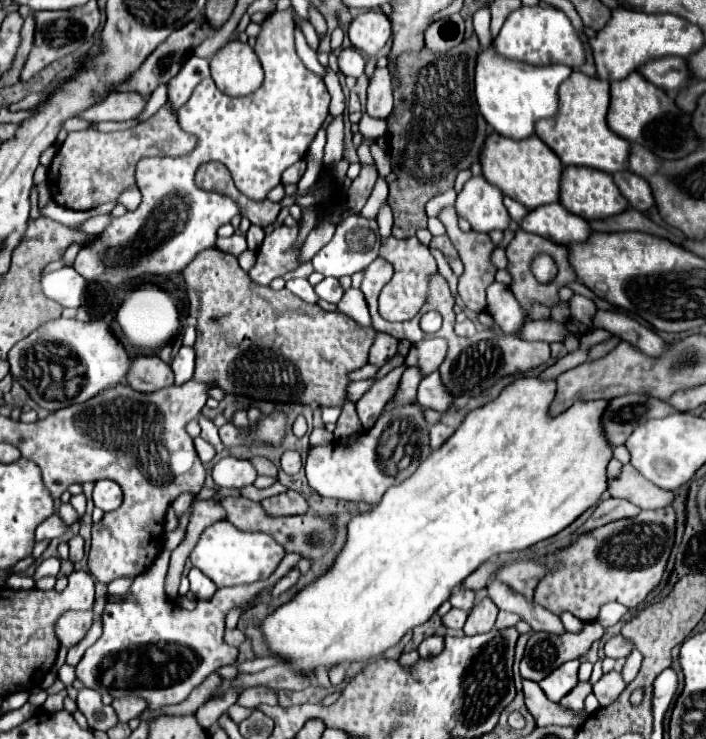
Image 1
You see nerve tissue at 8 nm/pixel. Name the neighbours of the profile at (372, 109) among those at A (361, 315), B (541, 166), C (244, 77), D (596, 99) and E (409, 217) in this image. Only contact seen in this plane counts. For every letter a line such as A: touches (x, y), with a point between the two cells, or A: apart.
A: apart
B: apart
C: apart
D: apart
E: touches (393, 104)

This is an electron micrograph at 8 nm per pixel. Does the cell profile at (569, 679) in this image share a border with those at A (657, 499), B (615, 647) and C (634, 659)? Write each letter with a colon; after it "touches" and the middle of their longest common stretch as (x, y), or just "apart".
A: apart
B: apart
C: apart

